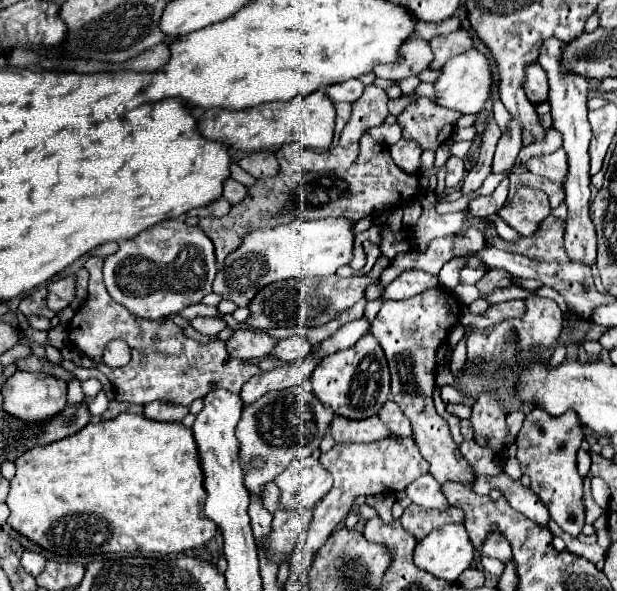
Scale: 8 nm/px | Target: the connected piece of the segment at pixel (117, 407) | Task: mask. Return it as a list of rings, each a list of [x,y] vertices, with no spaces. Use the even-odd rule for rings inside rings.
[[[111,400],[109,402],[109,408],[101,414],[103,420],[111,420],[115,416],[119,416],[121,412],[133,412],[133,414],[141,414],[143,412],[143,406],[137,406],[137,404],[123,404],[123,402],[117,402],[117,400]]]

